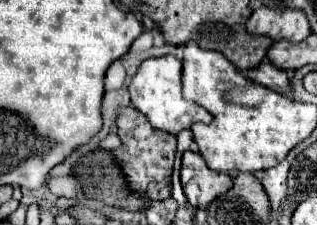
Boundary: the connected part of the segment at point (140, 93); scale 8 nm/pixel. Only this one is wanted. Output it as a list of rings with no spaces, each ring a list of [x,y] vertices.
[[[167,54],[167,56],[145,60],[129,84],[129,94],[131,94],[131,104],[139,112],[143,112],[151,122],[151,126],[157,130],[179,134],[181,130],[193,124],[197,104],[187,102],[181,96],[181,62],[175,56]]]

